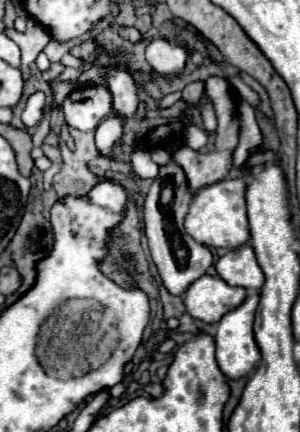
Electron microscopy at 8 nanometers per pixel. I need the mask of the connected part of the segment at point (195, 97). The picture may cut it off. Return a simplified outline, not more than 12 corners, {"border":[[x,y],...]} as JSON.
{"border":[[202,80],[192,82],[182,90],[180,100],[188,102],[190,108],[202,96]]}

